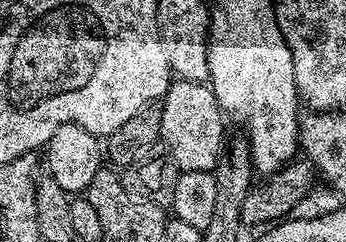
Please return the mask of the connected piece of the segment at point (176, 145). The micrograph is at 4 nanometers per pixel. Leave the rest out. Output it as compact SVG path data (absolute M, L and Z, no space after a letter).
M172 79L161 101L161 144L180 172L201 170L214 172L225 151L223 120L225 113L219 107L214 92L206 83L197 80Z

